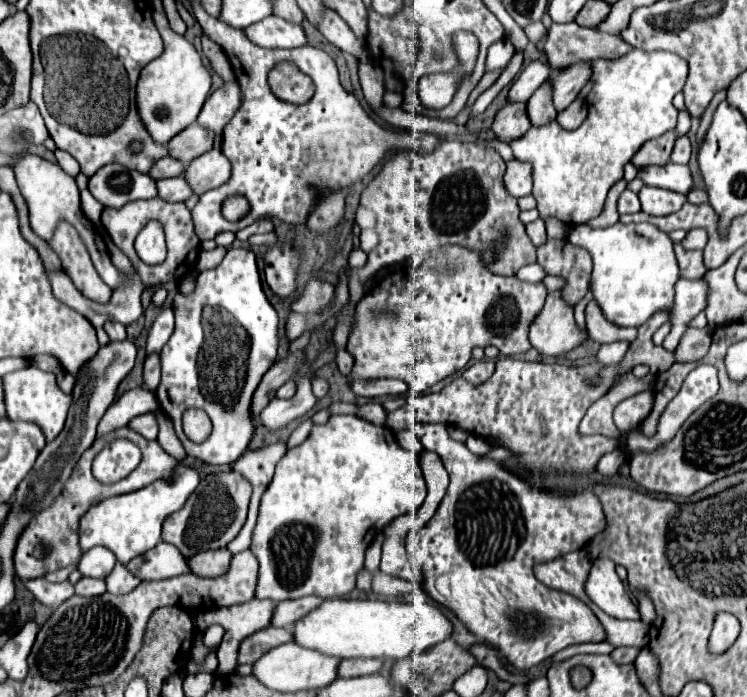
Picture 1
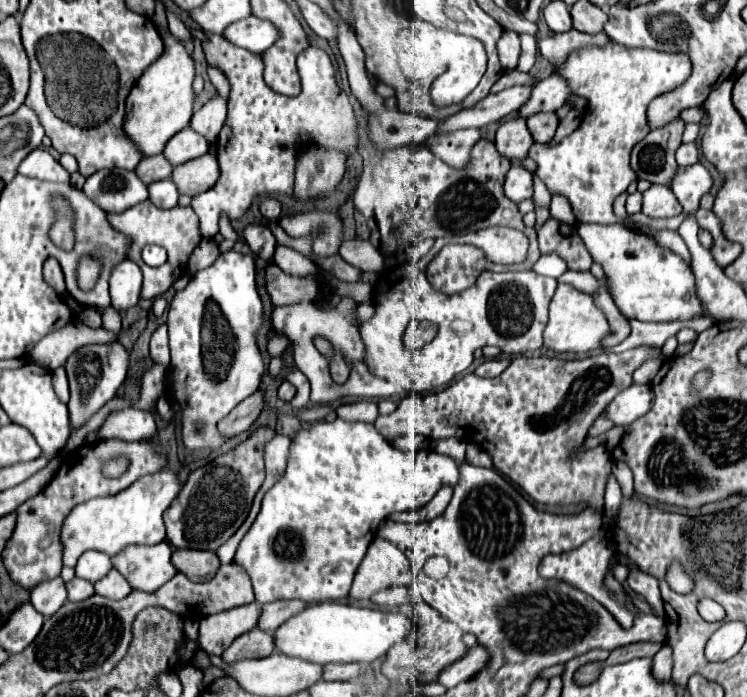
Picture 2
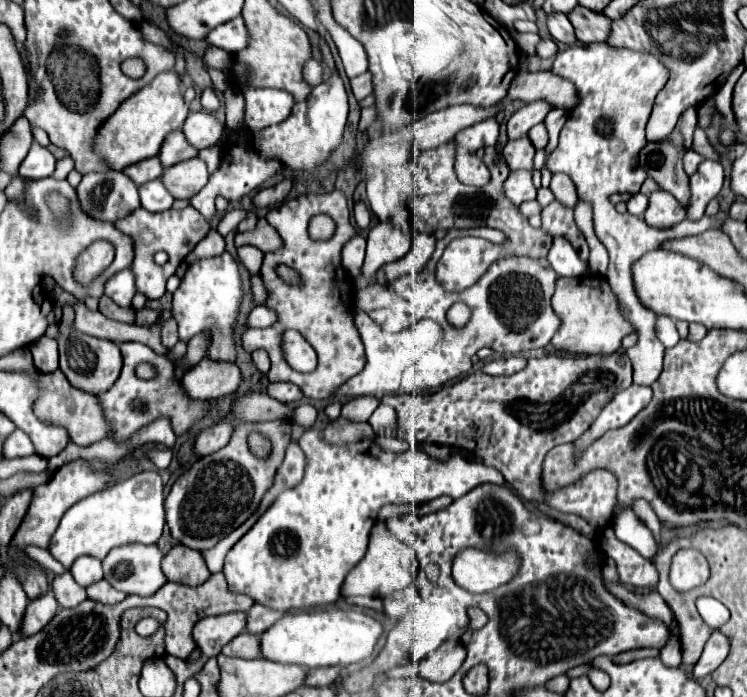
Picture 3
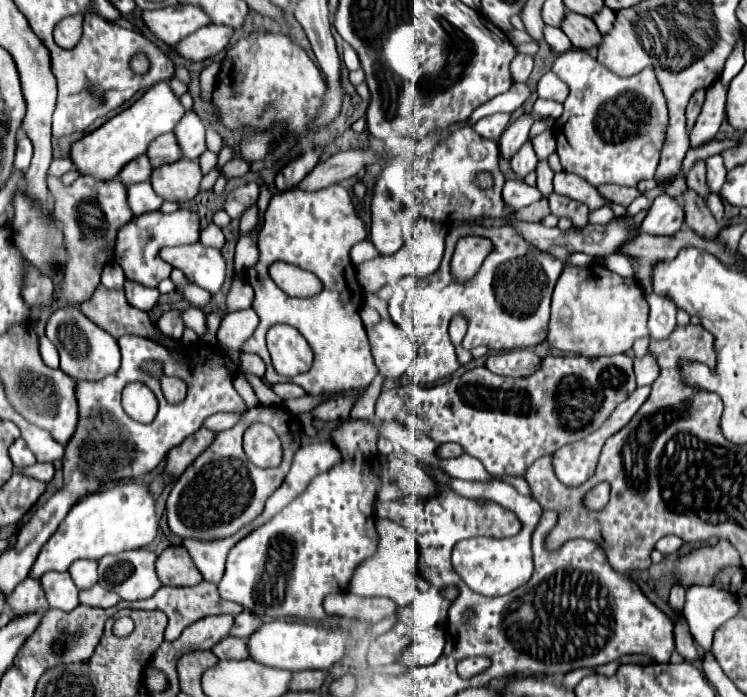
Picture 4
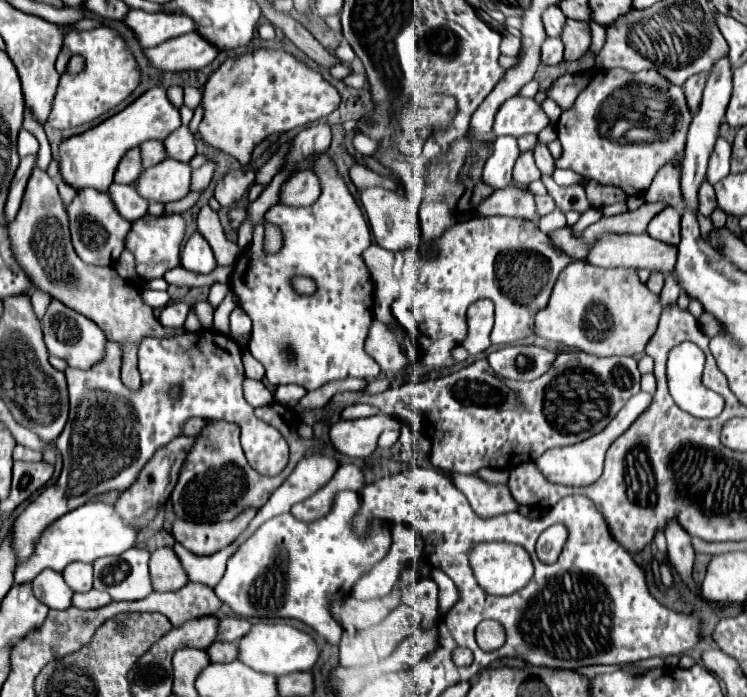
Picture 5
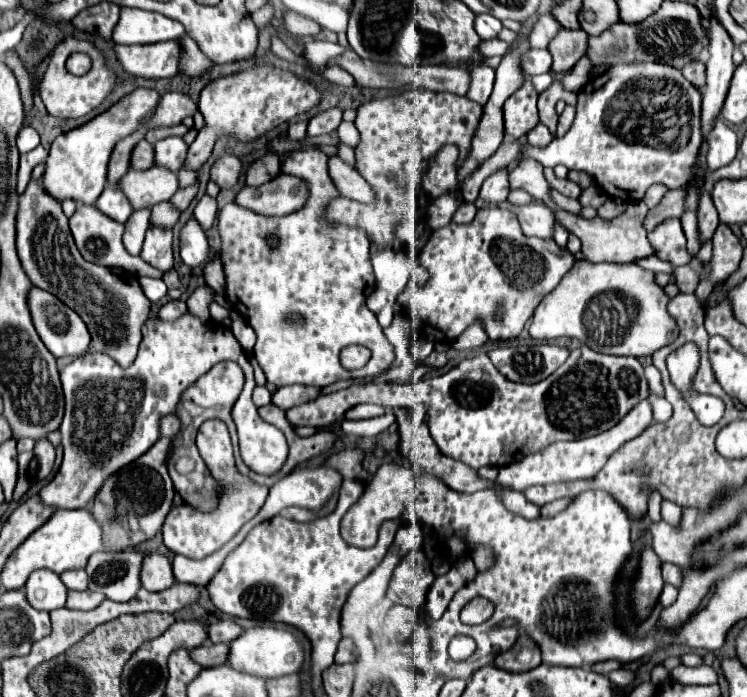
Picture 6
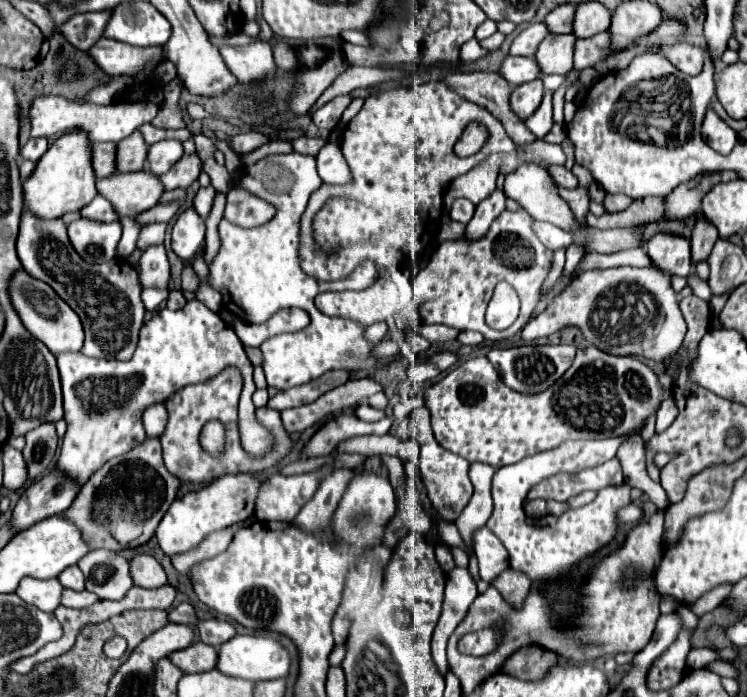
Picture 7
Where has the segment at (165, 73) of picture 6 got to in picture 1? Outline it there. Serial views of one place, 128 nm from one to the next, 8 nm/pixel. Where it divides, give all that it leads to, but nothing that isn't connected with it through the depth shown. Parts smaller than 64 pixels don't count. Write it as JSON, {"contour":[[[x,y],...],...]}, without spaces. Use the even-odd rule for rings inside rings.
{"contour":[[[266,16],[264,20],[244,28],[244,34],[252,44],[262,48],[298,48],[306,44],[302,26],[280,20],[278,16]]]}

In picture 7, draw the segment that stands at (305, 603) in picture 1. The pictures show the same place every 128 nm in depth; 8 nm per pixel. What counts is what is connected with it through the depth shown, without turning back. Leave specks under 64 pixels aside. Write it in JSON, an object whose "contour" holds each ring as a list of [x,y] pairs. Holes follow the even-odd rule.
{"contour":[[[180,604],[178,608],[168,612],[168,620],[170,622],[180,622],[180,624],[194,624],[196,622],[194,608],[190,604]],[[210,618],[210,620],[202,620],[202,622],[196,622],[198,630],[200,630],[200,638],[204,644],[210,644],[214,648],[222,646],[224,642],[228,642],[230,638],[234,638],[236,630],[230,622],[226,620],[216,620],[216,618]]]}

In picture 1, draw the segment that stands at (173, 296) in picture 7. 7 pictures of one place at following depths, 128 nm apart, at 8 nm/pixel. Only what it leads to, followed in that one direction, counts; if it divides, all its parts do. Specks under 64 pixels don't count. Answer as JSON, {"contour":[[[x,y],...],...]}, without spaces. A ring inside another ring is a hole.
{"contour":[[[152,352],[146,356],[146,364],[144,364],[144,388],[154,392],[158,388],[160,382],[160,354]]]}

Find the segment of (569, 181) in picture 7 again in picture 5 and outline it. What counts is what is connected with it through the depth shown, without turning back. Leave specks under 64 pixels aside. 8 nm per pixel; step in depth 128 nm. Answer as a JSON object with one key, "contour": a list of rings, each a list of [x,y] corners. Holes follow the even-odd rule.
{"contour":[[[542,176],[542,182],[548,188],[548,194],[554,198],[558,210],[562,210],[562,212],[570,212],[570,210],[586,212],[590,208],[590,202],[588,202],[586,192],[584,192],[582,186],[578,186],[578,184],[558,186],[552,180],[552,176]]]}

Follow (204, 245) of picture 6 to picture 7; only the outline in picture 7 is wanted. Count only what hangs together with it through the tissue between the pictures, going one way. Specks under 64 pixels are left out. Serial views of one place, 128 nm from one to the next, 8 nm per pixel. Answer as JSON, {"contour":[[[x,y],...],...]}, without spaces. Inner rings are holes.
{"contour":[[[194,208],[180,212],[172,228],[172,250],[176,252],[176,256],[180,256],[182,260],[192,260],[192,256],[204,242],[204,232],[204,220],[198,216]]]}

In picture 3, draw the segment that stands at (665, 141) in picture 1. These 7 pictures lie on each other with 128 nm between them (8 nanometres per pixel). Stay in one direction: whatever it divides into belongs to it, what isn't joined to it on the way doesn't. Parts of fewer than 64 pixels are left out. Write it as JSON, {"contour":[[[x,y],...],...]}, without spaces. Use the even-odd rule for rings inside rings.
{"contour":[[[692,106],[692,108],[688,108],[688,110],[680,116],[680,120],[678,120],[678,124],[676,124],[672,136],[670,136],[666,142],[662,142],[662,144],[650,142],[650,144],[644,148],[644,152],[640,152],[640,166],[648,172],[648,176],[652,176],[652,178],[658,182],[658,186],[660,186],[662,190],[670,192],[684,208],[690,206],[690,178],[686,176],[686,172],[684,172],[684,168],[682,168],[682,156],[684,156],[684,152],[688,152],[690,146],[692,146],[692,136],[694,136],[694,130],[696,130],[696,122],[698,122],[696,106]]]}

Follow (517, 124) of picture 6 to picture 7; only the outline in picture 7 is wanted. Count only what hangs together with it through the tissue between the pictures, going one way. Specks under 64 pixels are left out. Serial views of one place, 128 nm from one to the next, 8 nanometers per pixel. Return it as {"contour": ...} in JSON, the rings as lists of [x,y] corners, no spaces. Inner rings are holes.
{"contour":[[[540,78],[528,82],[528,84],[522,84],[520,88],[514,88],[512,90],[512,110],[522,118],[526,120],[532,112],[536,112],[536,108],[540,106],[542,102],[542,94],[544,94],[544,84]]]}

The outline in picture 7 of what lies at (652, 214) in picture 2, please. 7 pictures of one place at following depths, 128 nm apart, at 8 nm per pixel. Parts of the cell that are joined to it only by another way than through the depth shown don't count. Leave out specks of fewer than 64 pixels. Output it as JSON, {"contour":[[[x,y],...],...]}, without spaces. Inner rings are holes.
{"contour":[[[656,234],[646,244],[652,266],[670,276],[688,276],[692,272],[690,242],[674,234]]]}

